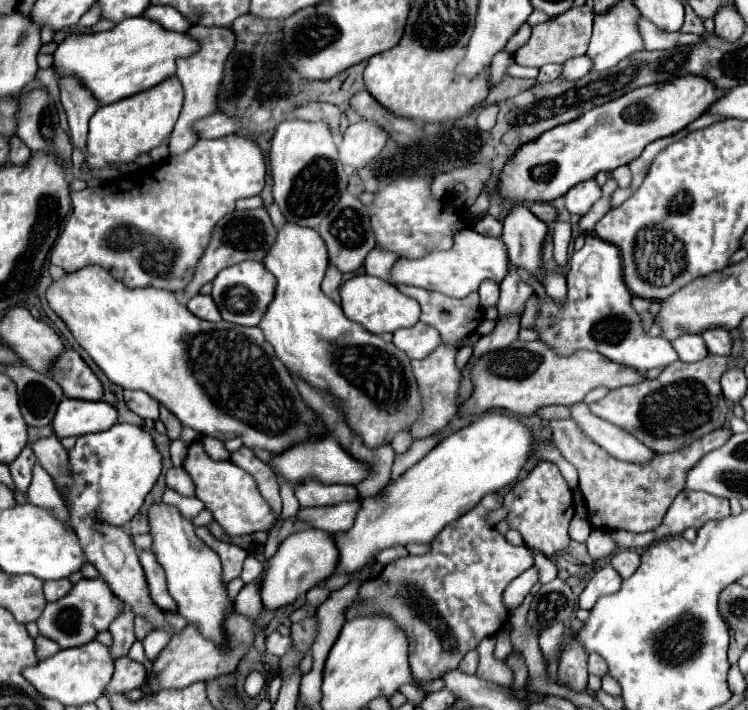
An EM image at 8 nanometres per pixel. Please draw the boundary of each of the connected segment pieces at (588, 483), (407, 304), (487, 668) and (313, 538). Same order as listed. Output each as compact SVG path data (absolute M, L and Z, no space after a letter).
M572 418L550 420L550 428L556 448L570 464L576 466L580 474L580 492L584 496L590 526L598 530L608 528L628 532L648 532L660 526L672 500L684 488L684 472L688 472L704 454L720 448L732 436L732 432L720 428L674 454L656 454L654 462L636 466L616 460L604 448L596 446L596 442L592 442Z
M362 274L346 280L340 288L342 298L342 312L352 322L364 326L364 330L372 334L384 334L384 332L396 332L400 328L412 328L420 318L420 306L414 298L404 296L396 286L392 286L386 280Z
M495 637L484 638L477 647L479 662L476 675L482 680L490 680L490 682L498 682L502 686L512 686L512 672L510 668L494 658Z
M304 530L288 536L278 546L278 552L264 564L264 572L260 576L260 598L264 608L278 610L286 604L292 604L300 594L306 594L312 586L324 582L328 576L334 574L338 564L336 558L336 544L332 540L332 534L328 532Z

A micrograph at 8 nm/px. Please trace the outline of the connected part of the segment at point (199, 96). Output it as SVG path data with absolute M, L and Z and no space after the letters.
M192 26L188 36L194 36L200 42L200 50L194 52L188 58L176 60L176 76L180 78L184 86L184 106L180 112L180 118L174 126L174 132L170 134L170 154L182 154L186 152L198 138L192 132L192 122L198 118L204 118L216 110L216 94L220 88L220 80L224 74L224 60L234 48L234 34L230 28L206 28L206 26Z

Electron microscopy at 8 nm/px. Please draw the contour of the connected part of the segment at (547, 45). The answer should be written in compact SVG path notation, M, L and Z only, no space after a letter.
M582 6L582 8L572 8L564 14L560 14L560 18L552 18L548 22L532 26L530 40L524 46L520 46L514 54L516 64L542 68L544 64L554 64L554 62L564 64L568 58L586 54L590 34L592 34L592 20L594 20L594 14L586 6Z

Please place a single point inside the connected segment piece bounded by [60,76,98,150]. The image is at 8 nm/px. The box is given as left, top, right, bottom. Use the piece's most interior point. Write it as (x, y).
(78, 104)

